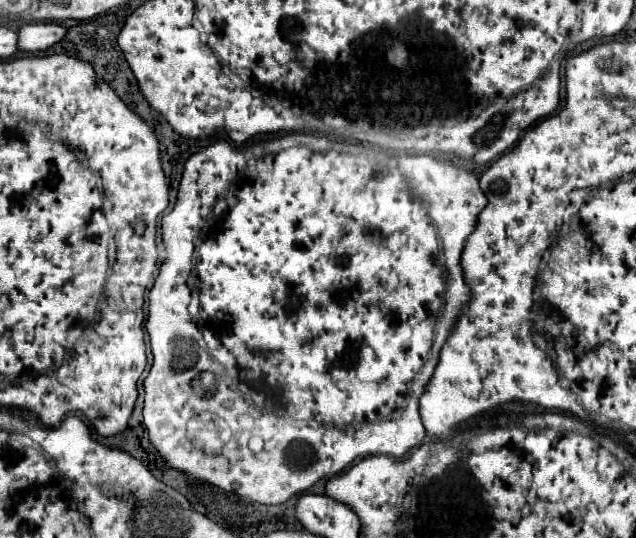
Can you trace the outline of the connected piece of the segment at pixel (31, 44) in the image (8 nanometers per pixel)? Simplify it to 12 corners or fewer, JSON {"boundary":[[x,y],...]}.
{"boundary":[[54,22],[26,24],[18,46],[26,52],[48,50],[66,36]]}

